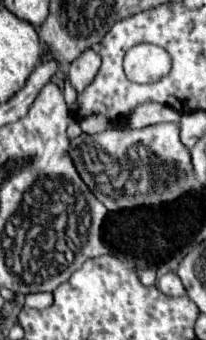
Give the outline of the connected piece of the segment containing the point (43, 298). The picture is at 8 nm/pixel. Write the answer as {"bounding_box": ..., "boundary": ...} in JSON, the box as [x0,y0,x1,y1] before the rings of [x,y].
{"bounding_box":[24,292,54,310],"boundary":[[[36,292],[36,294],[28,294],[28,296],[26,296],[26,300],[24,300],[24,304],[26,304],[26,306],[30,306],[30,308],[38,308],[38,310],[42,310],[42,308],[50,306],[50,302],[54,302],[54,298],[52,298],[52,294],[50,294],[50,292]]]}

